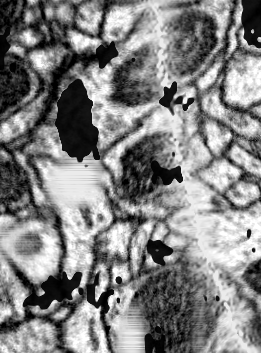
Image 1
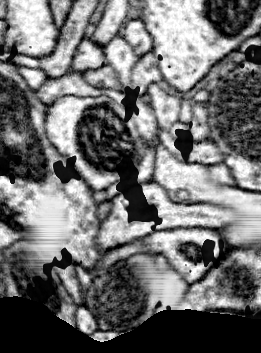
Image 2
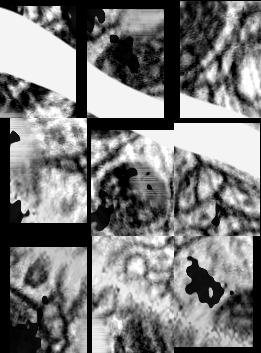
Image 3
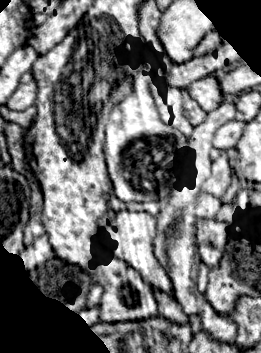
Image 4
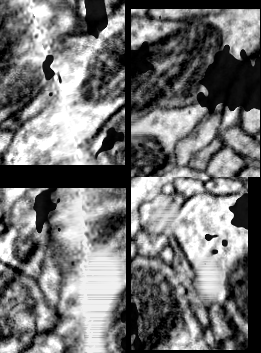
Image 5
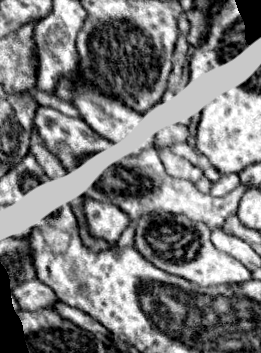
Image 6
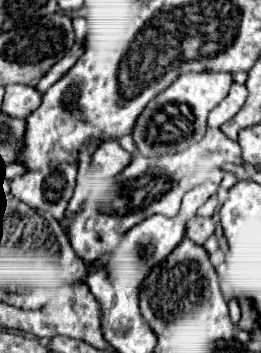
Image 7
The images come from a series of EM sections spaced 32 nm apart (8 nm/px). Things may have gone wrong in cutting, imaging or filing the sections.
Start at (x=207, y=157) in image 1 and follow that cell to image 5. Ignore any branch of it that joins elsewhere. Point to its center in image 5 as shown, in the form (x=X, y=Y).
(x=200, y=161)

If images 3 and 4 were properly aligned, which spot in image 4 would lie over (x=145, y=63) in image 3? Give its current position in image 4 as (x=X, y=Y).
(x=87, y=87)

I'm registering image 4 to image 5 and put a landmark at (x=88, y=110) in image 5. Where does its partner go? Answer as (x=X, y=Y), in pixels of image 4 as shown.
(x=89, y=173)

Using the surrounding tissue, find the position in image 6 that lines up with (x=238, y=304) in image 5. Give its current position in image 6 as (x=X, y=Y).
(x=221, y=43)

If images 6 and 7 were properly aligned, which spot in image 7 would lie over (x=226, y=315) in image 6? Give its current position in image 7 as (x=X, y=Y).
(x=197, y=40)

